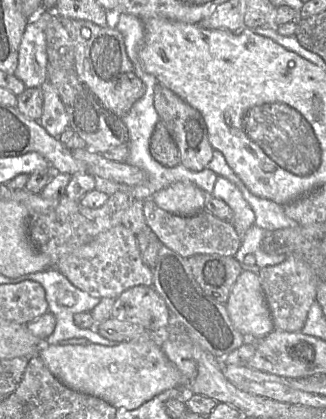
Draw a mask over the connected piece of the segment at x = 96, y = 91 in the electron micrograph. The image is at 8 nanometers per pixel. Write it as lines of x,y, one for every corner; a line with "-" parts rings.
59,18
74,44
74,69
78,78
106,109
123,117
145,92
145,85
135,73
134,66
126,52
123,35
113,26
112,20
110,26
101,27
87,20

